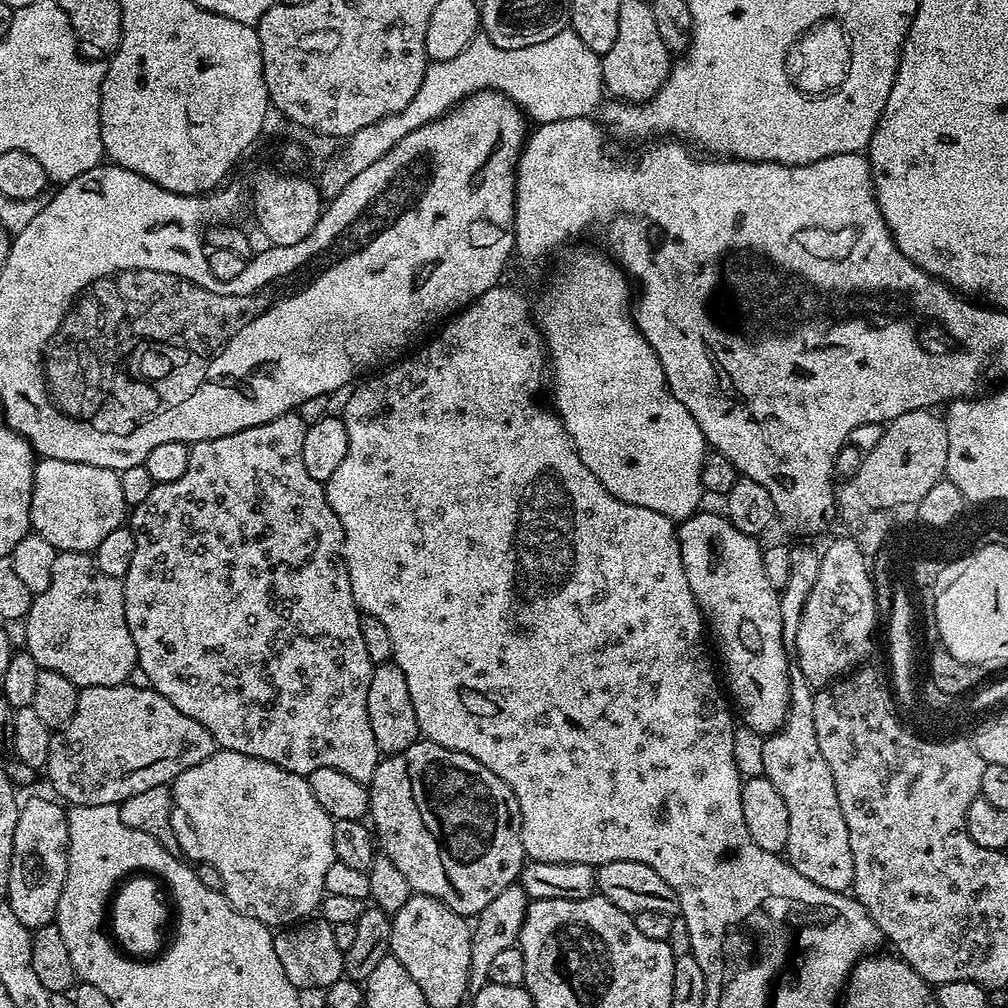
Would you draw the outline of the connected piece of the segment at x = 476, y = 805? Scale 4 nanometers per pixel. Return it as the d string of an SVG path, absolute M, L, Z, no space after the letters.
M417 739L416 743L411 744L404 752L385 755L381 759L380 765L374 770L374 778L371 784L367 785L367 789L370 824L374 829L379 851L390 858L390 862L394 862L394 866L398 866L398 870L402 870L406 882L410 882L413 893L434 898L450 910L457 912L459 916L474 918L482 910L486 910L486 905L496 895L502 894L502 890L506 890L506 886L519 881L520 871L524 868L526 857L520 833L518 798L514 798L514 790L510 790L510 786L506 786L506 782L502 782L502 778L498 778L498 774L486 770L486 766L482 766L482 762L470 758L470 754L462 754L458 750L450 750L446 746L438 746L432 740Z

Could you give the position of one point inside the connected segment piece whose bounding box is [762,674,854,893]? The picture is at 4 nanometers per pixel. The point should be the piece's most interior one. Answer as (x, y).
(819, 845)

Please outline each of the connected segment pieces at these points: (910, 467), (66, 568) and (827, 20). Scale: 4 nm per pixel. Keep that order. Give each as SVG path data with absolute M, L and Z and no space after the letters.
M914 410L887 421L885 432L877 438L876 445L861 455L854 486L865 509L901 510L907 504L907 508L915 506L934 482L945 479L948 431L943 419L936 414L932 410Z
M57 551L54 570L50 574L50 586L35 593L26 619L23 621L23 647L38 662L41 670L54 670L62 678L70 678L77 689L90 686L118 686L138 666L134 638L130 638L130 626L126 626L124 585L121 580L98 570L95 559L87 552Z
M824 12L824 16L816 16L812 24L804 24L804 28L792 36L792 44L784 48L784 80L788 80L792 92L804 96L804 100L832 100L832 96L840 96L840 88L844 88L848 76L852 76L852 60L856 60L856 40L852 40L848 20L836 16L836 12Z

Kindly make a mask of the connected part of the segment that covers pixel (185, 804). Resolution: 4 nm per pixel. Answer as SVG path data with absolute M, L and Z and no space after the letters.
M217 750L206 762L190 766L170 787L175 807L179 811L181 808L192 823L192 832L204 851L203 863L218 870L224 897L239 912L273 930L283 930L311 917L319 909L326 895L326 870L337 860L334 826L332 816L322 810L305 777L253 756Z

